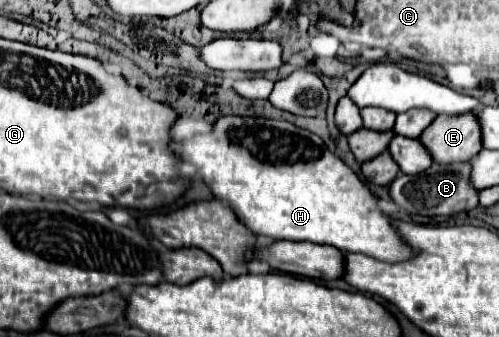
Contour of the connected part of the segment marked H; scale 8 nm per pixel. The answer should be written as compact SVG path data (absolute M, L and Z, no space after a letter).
M219 116L209 134L195 134L193 138L173 142L171 148L181 162L189 162L197 168L197 176L209 186L213 196L227 204L237 220L255 236L329 244L341 252L359 252L385 262L401 260L401 256L405 256L405 248L401 248L393 224L387 214L377 208L367 186L349 166L327 150L319 136L309 130L297 128L285 120L269 120L261 116Z

